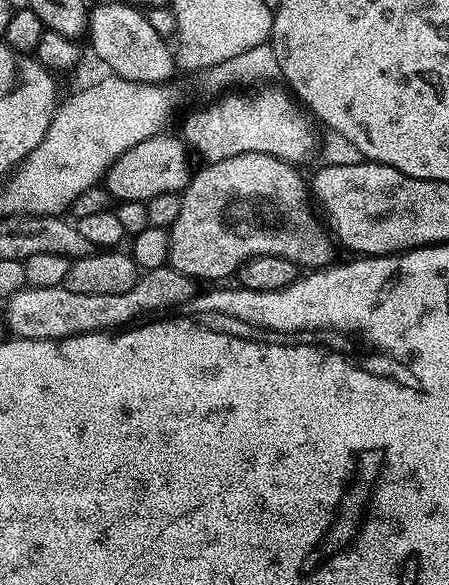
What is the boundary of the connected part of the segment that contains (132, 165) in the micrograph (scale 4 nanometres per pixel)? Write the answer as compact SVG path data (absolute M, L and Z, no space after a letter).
M161 134L154 138L146 138L146 142L138 142L126 154L122 154L108 167L106 187L113 201L147 202L158 194L167 192L183 193L194 171L194 163L188 157L190 148L179 135Z

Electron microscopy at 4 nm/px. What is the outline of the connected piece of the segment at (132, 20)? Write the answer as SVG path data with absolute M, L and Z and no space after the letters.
M131 3L100 4L91 9L88 18L88 36L92 52L105 64L107 71L130 82L167 84L178 72L173 49L160 37L160 32L147 20L145 13Z

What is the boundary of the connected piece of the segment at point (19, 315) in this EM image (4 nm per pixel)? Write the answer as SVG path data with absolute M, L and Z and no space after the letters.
M165 266L145 271L136 285L122 294L74 294L74 290L63 286L26 286L6 301L8 326L12 330L11 335L22 340L65 340L87 332L116 330L131 325L139 312L156 314L159 308L168 308L171 304L187 305L194 295L192 284L193 277L183 276L170 266Z

